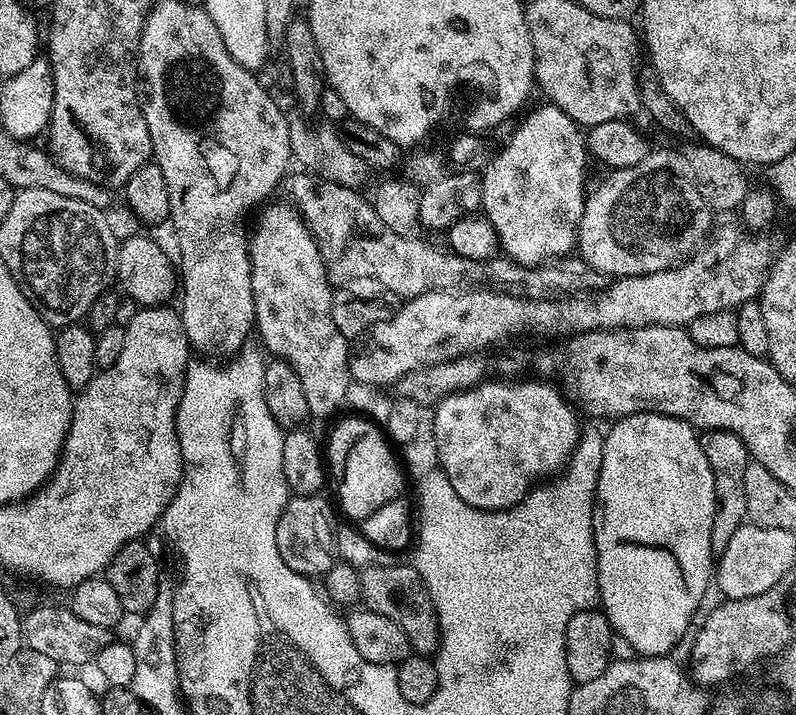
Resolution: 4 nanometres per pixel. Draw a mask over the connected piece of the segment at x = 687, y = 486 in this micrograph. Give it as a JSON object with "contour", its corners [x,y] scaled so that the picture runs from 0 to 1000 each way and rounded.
{"contour":[[[807,576],[803,582],[786,582],[781,587],[773,589],[768,594],[769,600],[763,600],[759,613],[759,634],[756,635],[756,652],[754,653],[754,667],[749,676],[749,698],[746,701],[746,743],[749,747],[747,769],[749,769],[749,825],[751,829],[751,845],[759,857],[759,863],[766,870],[770,885],[775,891],[779,890],[795,906],[795,913],[803,915],[809,920],[834,920],[848,908],[849,901],[862,887],[864,878],[871,877],[872,869],[869,866],[874,862],[874,855],[879,850],[879,843],[884,839],[884,832],[889,828],[889,817],[892,822],[892,813],[897,806],[897,773],[892,764],[892,744],[897,741],[897,719],[899,717],[899,685],[897,683],[897,663],[892,657],[892,646],[887,646],[887,635],[882,635],[882,624],[879,622],[879,610],[876,600],[871,599],[868,593],[858,587],[848,587],[845,582],[832,582],[827,576]]]}

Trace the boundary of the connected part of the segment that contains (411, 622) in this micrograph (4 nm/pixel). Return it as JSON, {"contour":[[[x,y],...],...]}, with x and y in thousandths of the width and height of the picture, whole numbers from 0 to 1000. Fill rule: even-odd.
{"contour":[[[508,786],[495,792],[465,792],[452,800],[452,836],[456,849],[470,859],[481,859],[490,870],[500,870],[515,892],[519,913],[541,919],[553,909],[553,866],[548,857],[545,829],[533,811]]]}

